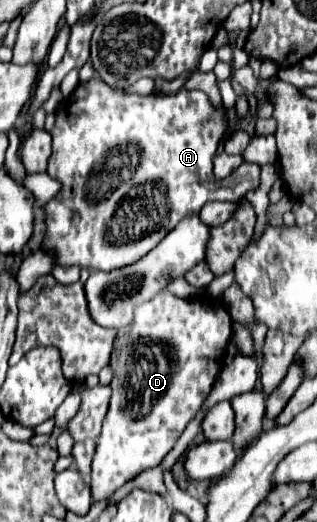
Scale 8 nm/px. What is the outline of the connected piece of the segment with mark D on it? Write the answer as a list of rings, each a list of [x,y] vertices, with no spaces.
[[[164,289],[164,293],[158,293],[152,301],[136,309],[132,325],[120,329],[110,359],[114,369],[110,409],[92,461],[90,489],[96,503],[112,497],[118,487],[134,479],[140,471],[160,465],[166,453],[174,447],[186,425],[200,411],[200,405],[208,397],[210,387],[222,369],[226,345],[232,337],[232,325],[232,317],[218,299],[180,299]]]

